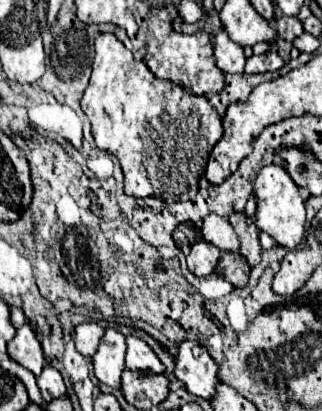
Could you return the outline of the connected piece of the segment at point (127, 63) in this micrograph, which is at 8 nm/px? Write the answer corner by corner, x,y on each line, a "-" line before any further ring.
110,33
96,35
96,55
92,61
90,85
82,97
82,111
92,123
96,147
118,157
124,171
124,193
132,197
156,197
166,203
188,201
198,191
198,181
206,171
212,147
222,137
222,119
204,95
188,93
184,87
158,79
142,61
134,61
132,53

